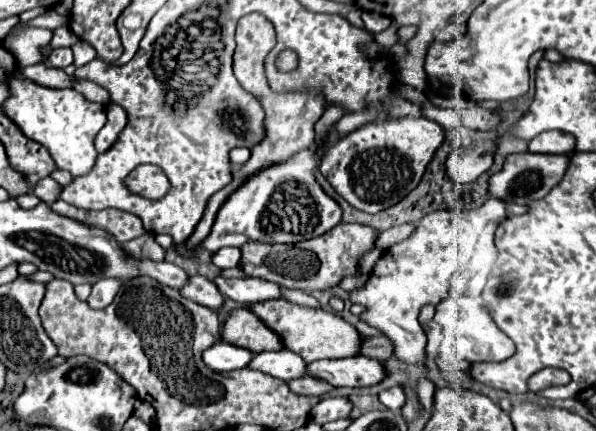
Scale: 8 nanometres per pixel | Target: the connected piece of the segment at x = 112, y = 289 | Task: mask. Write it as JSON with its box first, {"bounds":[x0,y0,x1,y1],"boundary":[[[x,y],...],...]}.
{"bounds":[86,278,122,308],"boundary":[[[102,278],[100,282],[96,282],[96,284],[92,286],[92,294],[88,296],[86,302],[88,302],[92,308],[108,306],[108,304],[112,302],[112,298],[116,296],[116,292],[118,292],[120,286],[122,286],[122,282],[116,280],[116,278]]]}

